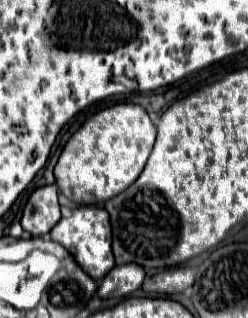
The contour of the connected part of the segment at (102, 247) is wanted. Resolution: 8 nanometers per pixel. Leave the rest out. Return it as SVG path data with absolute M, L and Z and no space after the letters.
M99 206L75 208L69 218L61 218L55 224L55 228L51 230L51 240L65 246L73 254L77 264L83 268L83 272L89 274L95 282L101 282L101 278L115 266L113 252L111 252L111 224L105 208Z

